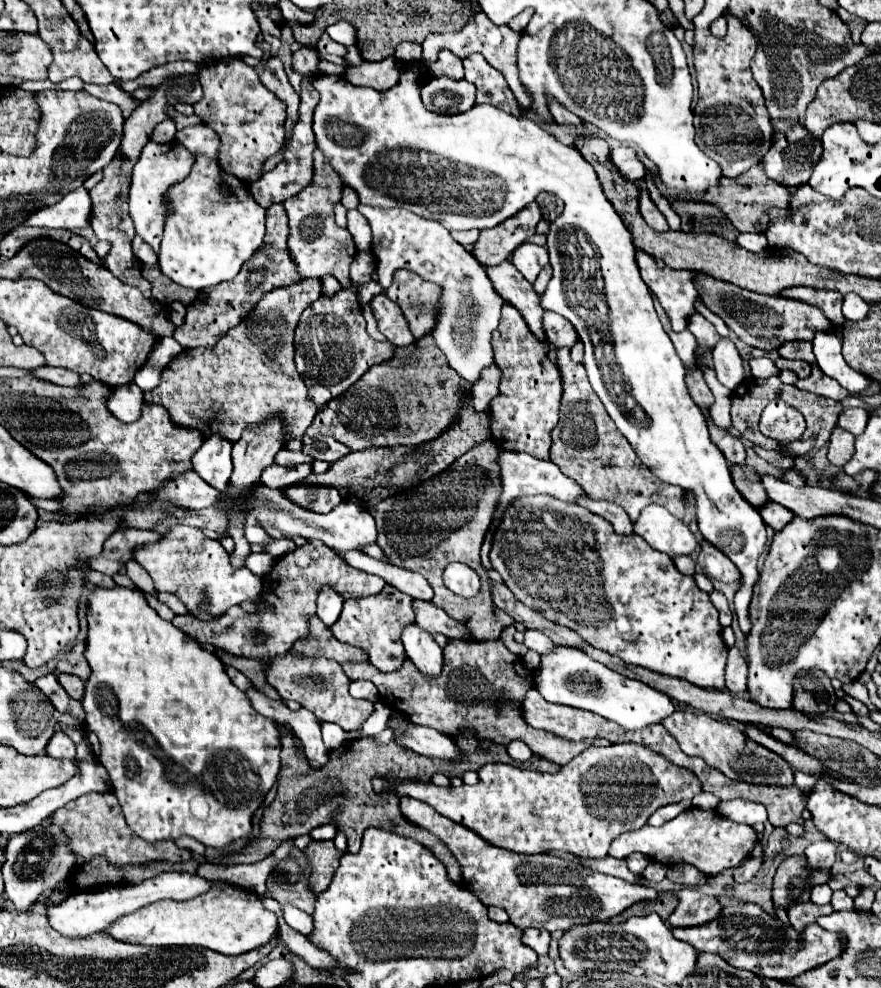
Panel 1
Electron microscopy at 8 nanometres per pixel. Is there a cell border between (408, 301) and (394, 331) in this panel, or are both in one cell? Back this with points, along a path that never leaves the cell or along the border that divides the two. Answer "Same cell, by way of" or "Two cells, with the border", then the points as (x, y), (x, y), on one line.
Two cells, with the border (384, 293), (390, 300), (396, 302), (399, 309), (402, 309), (415, 339)

